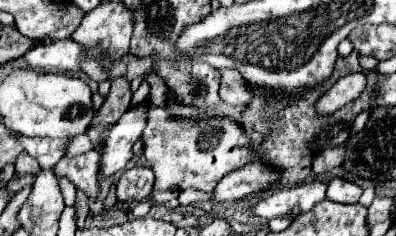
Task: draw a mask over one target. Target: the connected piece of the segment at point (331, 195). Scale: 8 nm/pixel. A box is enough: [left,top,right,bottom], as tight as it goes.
[328,178,362,204]

